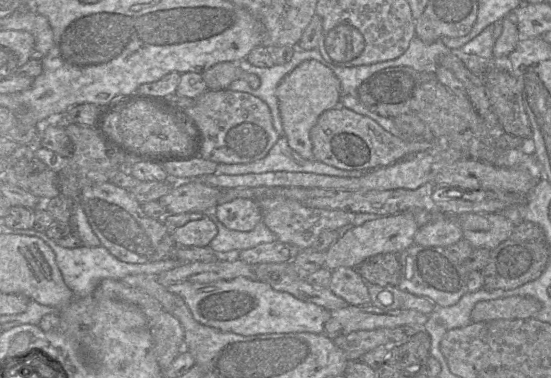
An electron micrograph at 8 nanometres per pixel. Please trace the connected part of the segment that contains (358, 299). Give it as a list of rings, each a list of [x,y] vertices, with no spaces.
[[[339,267],[334,269],[331,272],[328,288],[335,295],[344,299],[348,305],[371,305],[365,282],[355,268]]]

